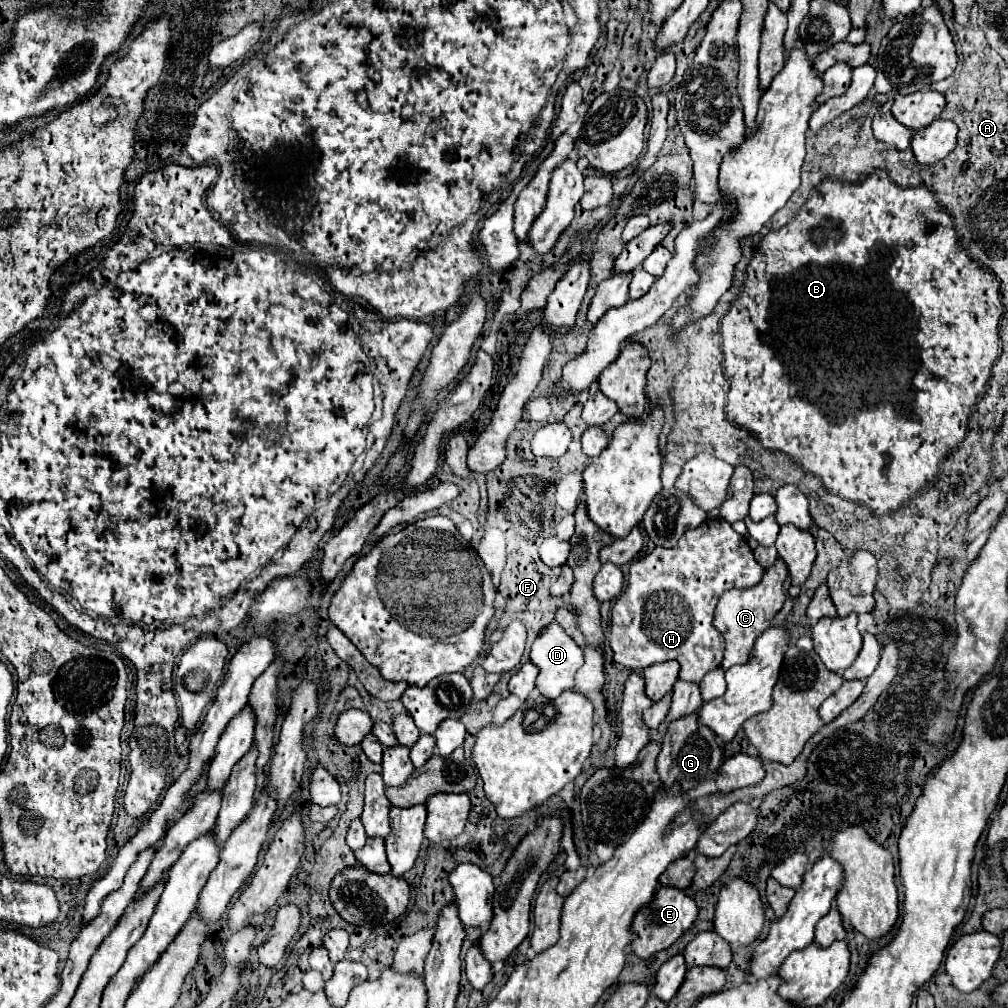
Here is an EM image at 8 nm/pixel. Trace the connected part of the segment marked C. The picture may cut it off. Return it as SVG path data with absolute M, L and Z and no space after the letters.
M776 558L776 562L764 570L762 580L752 586L752 588L740 588L740 590L728 590L720 596L718 608L716 608L716 618L714 618L714 626L720 630L720 634L724 636L726 642L726 650L724 650L724 662L722 668L728 670L730 666L736 664L744 664L748 662L748 654L756 642L756 638L772 626L774 616L782 610L784 606L784 580L788 576L788 568L782 562L782 558Z

